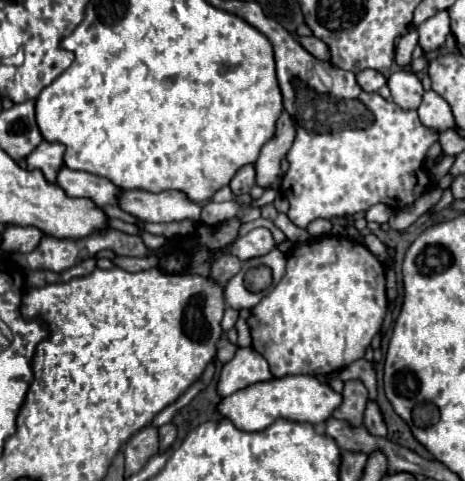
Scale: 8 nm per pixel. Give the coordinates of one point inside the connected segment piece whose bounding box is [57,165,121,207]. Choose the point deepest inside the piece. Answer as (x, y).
(76, 183)

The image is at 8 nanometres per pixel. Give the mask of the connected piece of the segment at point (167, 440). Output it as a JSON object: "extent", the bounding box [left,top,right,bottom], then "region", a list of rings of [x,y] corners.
{"extent":[159,423,177,451],"region":[[[167,423],[167,425],[159,427],[159,435],[161,435],[159,437],[161,439],[161,451],[165,451],[165,449],[169,449],[173,445],[173,441],[177,437],[177,427],[173,423]]]}

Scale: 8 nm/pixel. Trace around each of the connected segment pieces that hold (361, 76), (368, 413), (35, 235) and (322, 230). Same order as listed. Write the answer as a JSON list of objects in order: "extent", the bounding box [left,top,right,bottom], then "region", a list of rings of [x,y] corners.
[{"extent":[357,69,385,91],"region":[[[363,69],[361,73],[357,73],[357,83],[365,91],[379,91],[379,87],[385,85],[385,77],[375,69]]]},{"extent":[365,401,387,437],"region":[[[367,401],[367,407],[365,407],[365,429],[371,433],[371,435],[377,435],[377,437],[385,437],[387,435],[387,427],[385,427],[385,421],[381,417],[381,411],[379,411],[379,405],[375,401]]]},{"extent":[1,225,43,255],"region":[[[9,225],[1,235],[1,249],[7,255],[11,255],[11,253],[31,253],[39,245],[41,237],[43,237],[43,233],[37,227]]]},{"extent":[307,219,331,237],"region":[[[317,219],[317,221],[311,221],[307,231],[313,235],[313,237],[323,237],[323,235],[329,235],[331,233],[331,223],[327,219]]]}]

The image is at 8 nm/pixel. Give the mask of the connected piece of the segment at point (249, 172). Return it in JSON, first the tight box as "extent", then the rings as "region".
{"extent":[229,165,255,197],"region":[[[245,165],[237,171],[237,175],[233,177],[233,181],[229,183],[231,191],[235,197],[241,197],[245,193],[249,193],[249,189],[255,185],[255,167],[253,165]]]}

